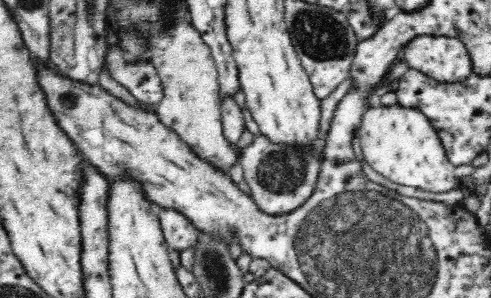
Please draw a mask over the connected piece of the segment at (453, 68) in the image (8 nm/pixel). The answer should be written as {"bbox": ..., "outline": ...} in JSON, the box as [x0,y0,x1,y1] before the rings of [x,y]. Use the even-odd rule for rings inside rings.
{"bbox":[403,34,472,82],"outline":[[[419,34],[403,47],[410,69],[417,69],[439,81],[454,82],[472,73],[470,55],[456,37]]]}

